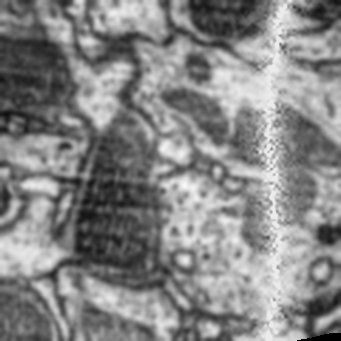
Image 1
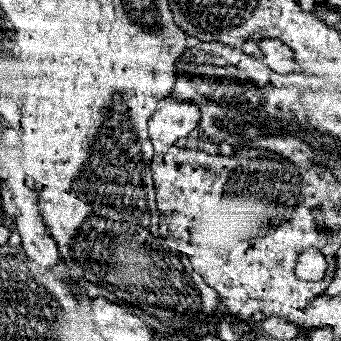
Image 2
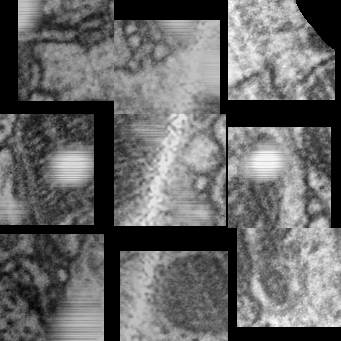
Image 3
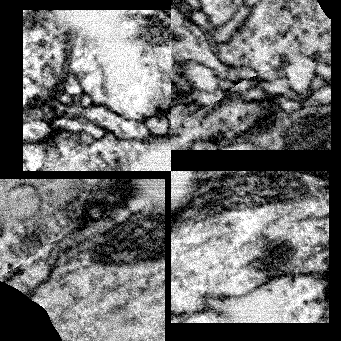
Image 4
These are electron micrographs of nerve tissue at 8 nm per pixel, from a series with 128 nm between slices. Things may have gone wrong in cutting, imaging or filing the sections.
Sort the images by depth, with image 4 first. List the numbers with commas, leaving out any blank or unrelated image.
4, 1, 3, 2

